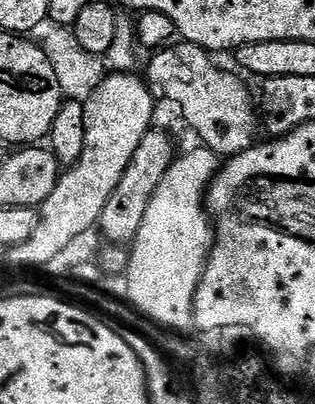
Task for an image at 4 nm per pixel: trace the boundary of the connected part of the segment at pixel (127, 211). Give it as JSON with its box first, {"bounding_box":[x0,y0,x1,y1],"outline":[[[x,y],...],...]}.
{"bounding_box":[98,127,178,247],"outline":[[[153,127],[146,135],[142,135],[142,143],[138,143],[134,156],[130,159],[130,164],[126,166],[126,171],[122,171],[122,179],[118,179],[118,187],[114,187],[114,195],[110,195],[110,199],[106,199],[106,207],[102,207],[98,229],[99,232],[104,232],[108,243],[116,247],[128,247],[136,240],[138,227],[142,227],[142,219],[146,219],[146,210],[150,207],[150,199],[154,199],[154,191],[158,191],[158,183],[162,183],[166,171],[172,166],[172,162],[176,160],[177,156],[178,150],[176,150],[175,143],[159,127]]]}

